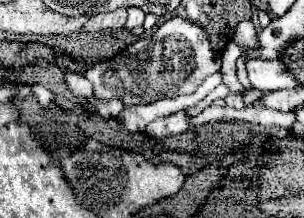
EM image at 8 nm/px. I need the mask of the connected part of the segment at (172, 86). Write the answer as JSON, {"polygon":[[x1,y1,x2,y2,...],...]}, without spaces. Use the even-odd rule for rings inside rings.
{"polygon":[[173,17,159,25,149,37,135,41,117,57,95,63,85,77,93,83,95,95,101,99,119,97,127,107,137,103,153,103,165,97,191,95,201,81,221,69,221,55,211,47,207,31,183,17]]}

